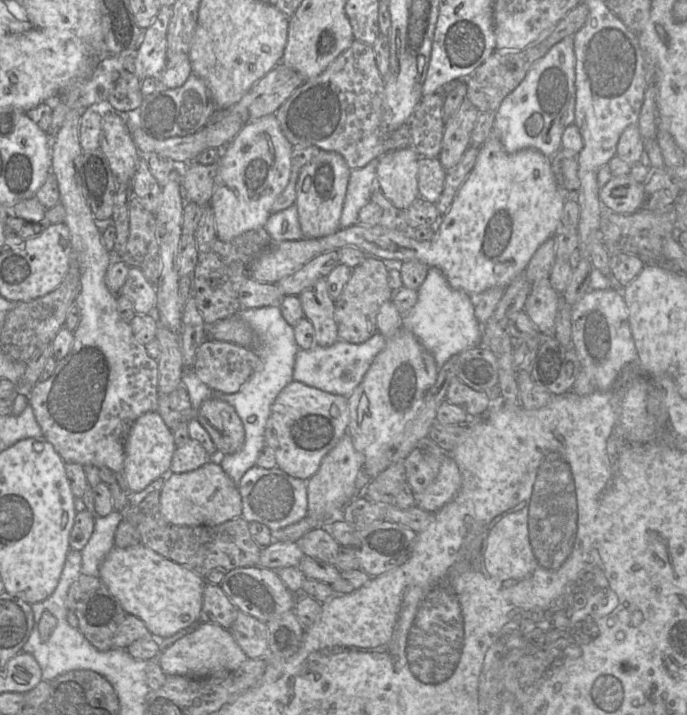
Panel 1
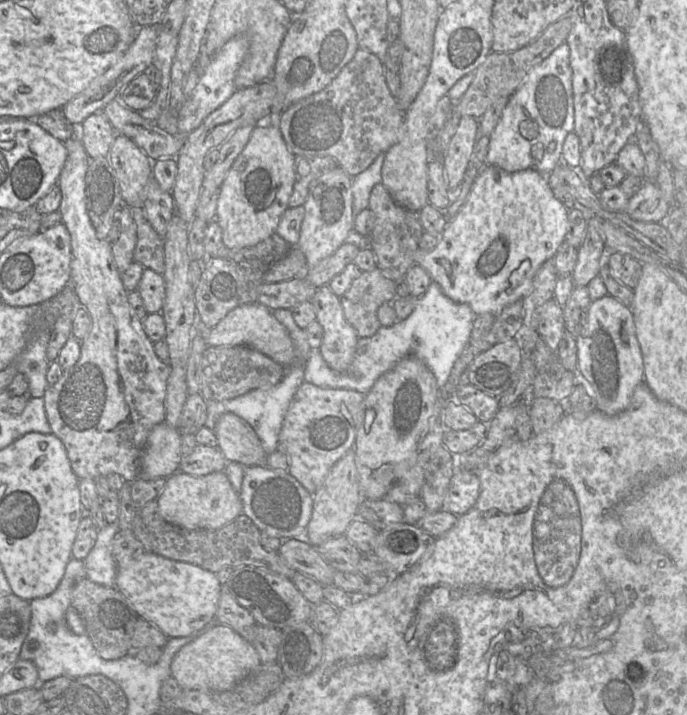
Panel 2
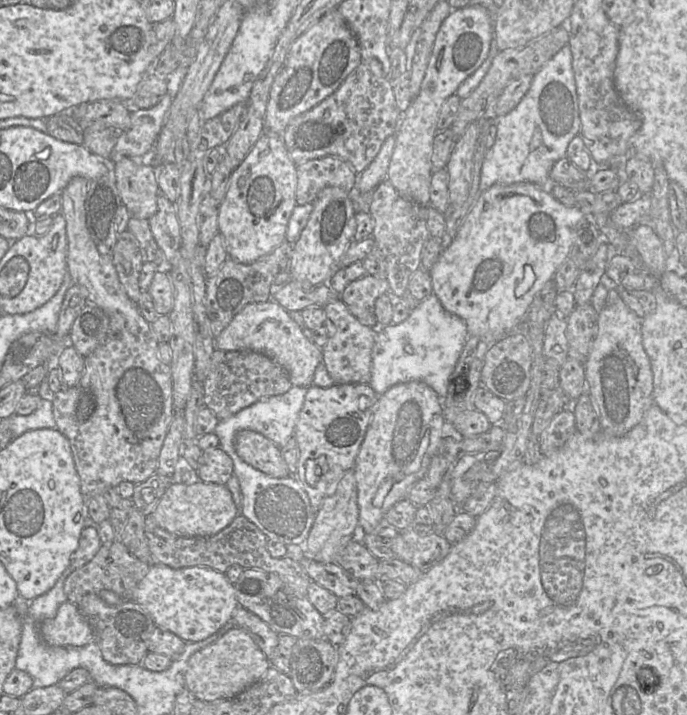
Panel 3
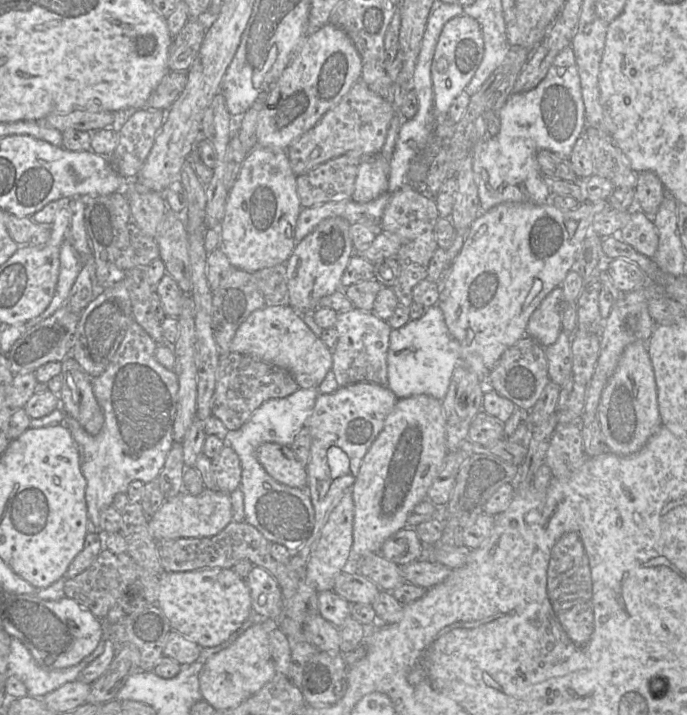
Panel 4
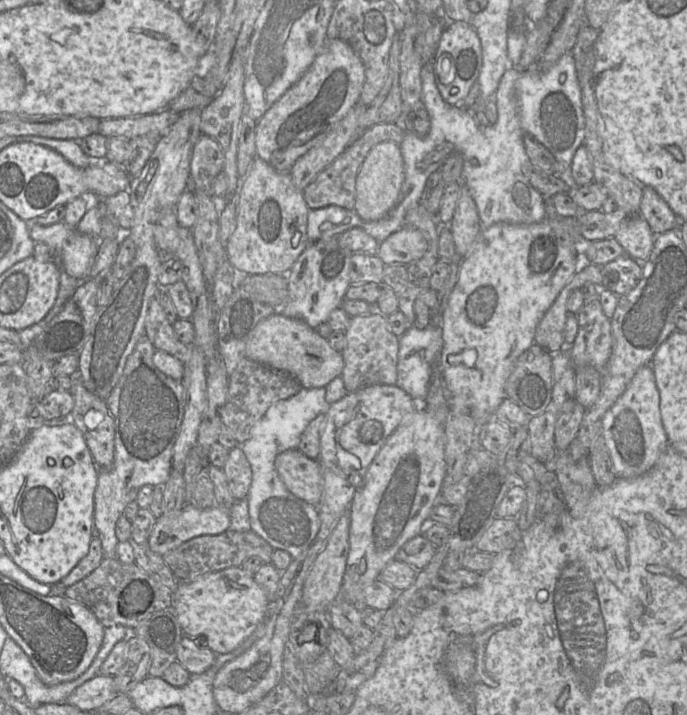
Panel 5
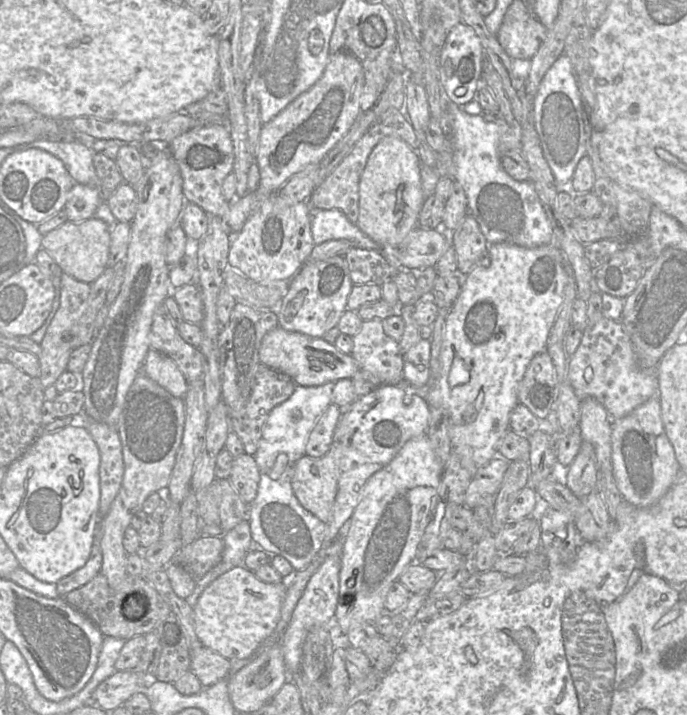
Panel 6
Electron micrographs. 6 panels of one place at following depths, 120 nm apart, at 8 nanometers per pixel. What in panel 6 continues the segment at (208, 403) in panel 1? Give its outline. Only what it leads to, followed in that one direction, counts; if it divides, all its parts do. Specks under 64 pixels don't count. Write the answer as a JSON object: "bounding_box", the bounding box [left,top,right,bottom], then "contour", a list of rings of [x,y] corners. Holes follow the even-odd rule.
{"bounding_box":[291,440,341,524],"contour":[[[333,440],[329,451],[320,458],[303,455],[296,461],[291,477],[293,493],[302,507],[327,524],[332,517],[332,509],[338,490],[339,460],[341,446]]]}

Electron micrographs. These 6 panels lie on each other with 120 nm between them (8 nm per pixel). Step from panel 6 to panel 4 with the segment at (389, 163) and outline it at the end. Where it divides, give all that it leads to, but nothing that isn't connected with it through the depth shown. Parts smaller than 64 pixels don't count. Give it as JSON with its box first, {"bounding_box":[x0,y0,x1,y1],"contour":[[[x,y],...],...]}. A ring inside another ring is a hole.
{"bounding_box":[351,155,389,203],"contour":[[[382,155],[364,160],[359,166],[351,199],[358,203],[367,203],[385,192],[388,188],[389,162]]]}

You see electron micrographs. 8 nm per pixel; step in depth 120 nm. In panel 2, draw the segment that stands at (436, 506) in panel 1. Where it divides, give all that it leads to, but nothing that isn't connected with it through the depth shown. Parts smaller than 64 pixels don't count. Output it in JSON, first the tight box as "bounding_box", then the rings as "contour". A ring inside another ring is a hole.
{"bounding_box":[440,465,480,516],"contour":[[[456,465],[440,511],[462,516],[474,507],[480,491],[479,477],[475,473],[466,471]]]}

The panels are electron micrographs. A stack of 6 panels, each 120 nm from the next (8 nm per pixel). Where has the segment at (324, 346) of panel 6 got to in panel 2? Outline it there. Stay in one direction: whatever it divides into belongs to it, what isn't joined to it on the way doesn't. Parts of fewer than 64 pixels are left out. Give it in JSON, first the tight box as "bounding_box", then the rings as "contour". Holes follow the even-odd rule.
{"bounding_box":[206,302,296,367],"contour":[[[257,302],[237,306],[210,330],[206,344],[214,347],[249,346],[282,366],[289,367],[296,362],[296,350],[288,331],[275,318],[272,311]]]}

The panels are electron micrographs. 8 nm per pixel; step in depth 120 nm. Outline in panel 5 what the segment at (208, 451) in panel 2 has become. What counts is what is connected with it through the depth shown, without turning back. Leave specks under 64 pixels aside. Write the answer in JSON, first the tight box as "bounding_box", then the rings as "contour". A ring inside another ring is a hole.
{"bounding_box":[222,446,252,501],"contour":[[[239,446],[229,450],[222,471],[226,477],[228,489],[235,501],[246,499],[252,481],[252,471]]]}

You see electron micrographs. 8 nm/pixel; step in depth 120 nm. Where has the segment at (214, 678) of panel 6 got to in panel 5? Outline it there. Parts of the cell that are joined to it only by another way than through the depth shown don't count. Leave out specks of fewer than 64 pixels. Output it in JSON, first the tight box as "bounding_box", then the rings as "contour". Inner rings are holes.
{"bounding_box":[176,635,216,675],"contour":[[[183,635],[177,646],[176,657],[176,662],[183,666],[190,675],[199,675],[214,664],[216,655],[208,648],[200,648]]]}

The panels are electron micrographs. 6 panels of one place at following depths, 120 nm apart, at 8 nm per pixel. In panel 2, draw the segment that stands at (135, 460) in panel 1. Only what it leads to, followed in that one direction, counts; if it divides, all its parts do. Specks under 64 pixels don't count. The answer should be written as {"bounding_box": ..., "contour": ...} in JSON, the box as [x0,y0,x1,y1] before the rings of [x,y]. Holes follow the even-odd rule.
{"bounding_box":[137,422,182,479],"contour":[[[165,422],[157,424],[150,432],[140,461],[137,479],[168,478],[179,471],[182,460],[181,435]]]}

